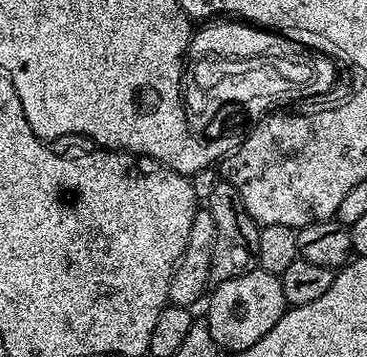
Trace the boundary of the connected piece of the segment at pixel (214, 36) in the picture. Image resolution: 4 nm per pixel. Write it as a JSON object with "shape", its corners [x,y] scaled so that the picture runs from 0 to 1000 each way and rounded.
{"shape":[[[629,62],[640,67],[575,67],[567,78],[553,78],[529,92],[520,104],[520,132],[510,137],[504,160],[504,230],[548,230],[553,246],[564,252],[586,252],[591,235],[608,230],[608,218],[619,213],[624,230],[646,230],[646,213],[668,207],[668,230],[673,230],[673,196],[717,202],[717,218],[728,218],[733,207],[733,230],[738,230],[738,207],[755,213],[755,179],[760,162],[793,162],[793,168],[853,168],[853,207],[864,207],[864,218],[886,235],[886,244],[902,246],[913,230],[913,179],[896,160],[861,137],[834,134],[826,123],[812,123],[812,109],[782,106],[793,112],[771,115],[768,98],[752,95],[738,84],[719,84],[703,73],[687,73],[673,62]]]}

